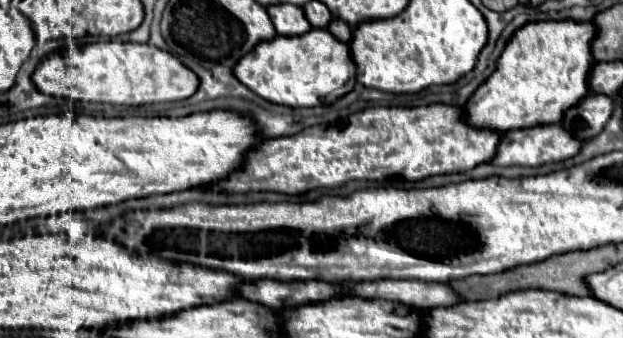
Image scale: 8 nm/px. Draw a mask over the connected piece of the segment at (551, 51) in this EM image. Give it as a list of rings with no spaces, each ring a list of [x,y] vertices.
[[[534,21],[520,27],[498,59],[498,69],[470,97],[468,123],[494,131],[526,129],[558,123],[562,115],[590,93],[588,77],[594,65],[590,45],[596,37],[592,21]]]

